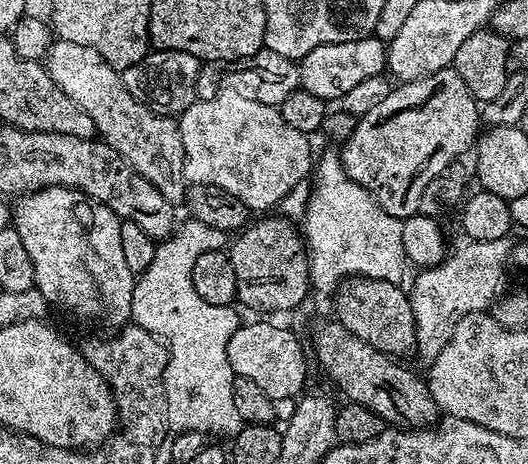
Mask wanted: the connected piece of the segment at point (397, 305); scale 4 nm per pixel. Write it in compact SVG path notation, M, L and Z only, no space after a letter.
M349 277L335 290L336 319L350 333L391 357L415 350L415 315L409 294L397 282Z

